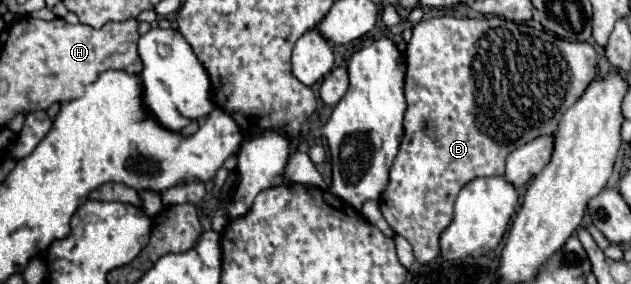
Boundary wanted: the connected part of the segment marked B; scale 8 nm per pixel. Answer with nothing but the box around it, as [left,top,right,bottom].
[379,16,595,264]

